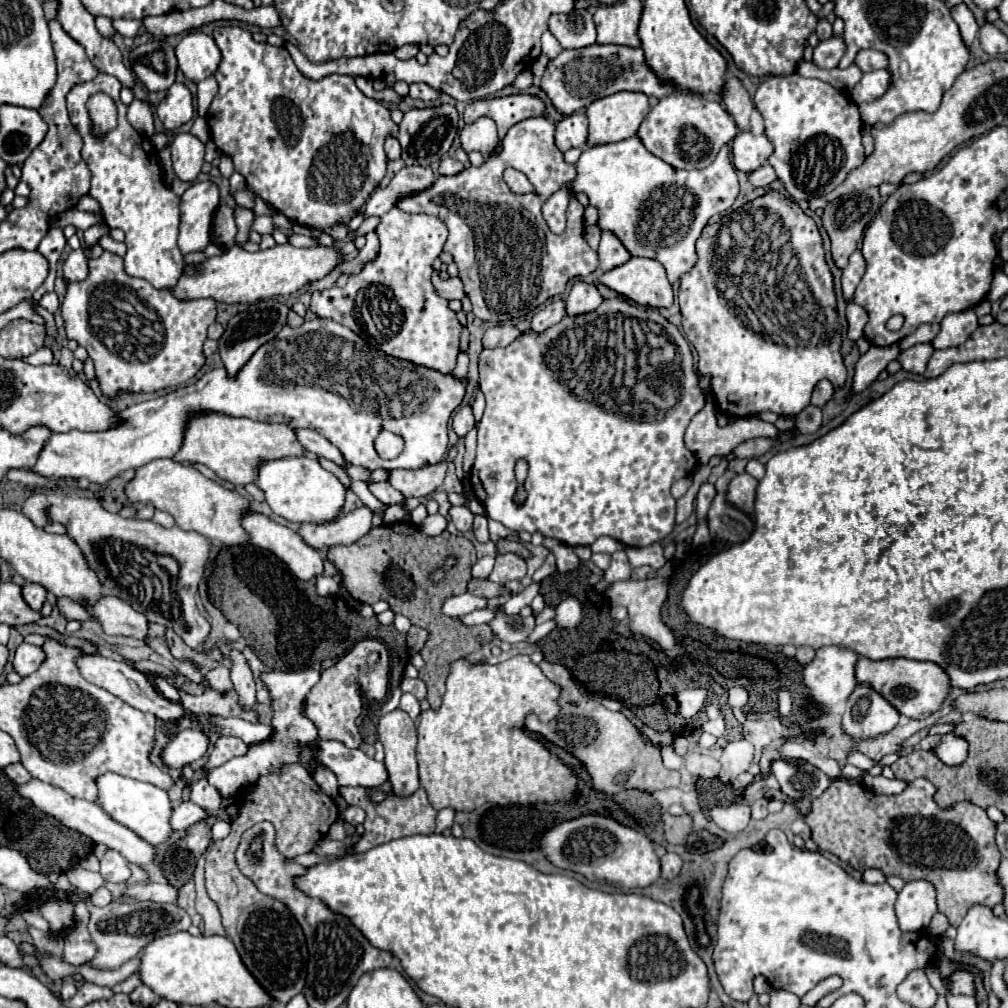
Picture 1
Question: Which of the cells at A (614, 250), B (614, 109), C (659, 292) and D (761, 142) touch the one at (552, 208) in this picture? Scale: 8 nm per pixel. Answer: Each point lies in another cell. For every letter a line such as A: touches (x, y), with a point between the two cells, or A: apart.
A: touches (619, 241)
B: touches (611, 142)
C: touches (659, 262)
D: touches (731, 159)

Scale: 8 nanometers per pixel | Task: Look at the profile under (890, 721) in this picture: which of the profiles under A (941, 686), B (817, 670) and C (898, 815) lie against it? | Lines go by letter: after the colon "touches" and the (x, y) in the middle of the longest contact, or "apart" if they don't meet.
A: touches (883, 698)
B: touches (850, 694)
C: apart

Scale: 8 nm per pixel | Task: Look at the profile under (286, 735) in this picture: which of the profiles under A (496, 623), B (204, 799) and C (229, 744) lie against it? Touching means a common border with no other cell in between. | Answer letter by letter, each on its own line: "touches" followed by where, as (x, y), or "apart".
A: apart
B: touches (212, 785)
C: touches (229, 760)

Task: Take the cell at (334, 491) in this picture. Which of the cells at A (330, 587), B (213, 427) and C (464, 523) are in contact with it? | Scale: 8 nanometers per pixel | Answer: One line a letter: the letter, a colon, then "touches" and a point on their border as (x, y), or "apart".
A: apart
B: touches (274, 458)
C: apart

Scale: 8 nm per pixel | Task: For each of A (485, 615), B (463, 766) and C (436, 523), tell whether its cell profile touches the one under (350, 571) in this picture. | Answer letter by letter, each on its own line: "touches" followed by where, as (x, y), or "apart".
A: touches (461, 622)
B: touches (444, 684)
C: touches (428, 534)

